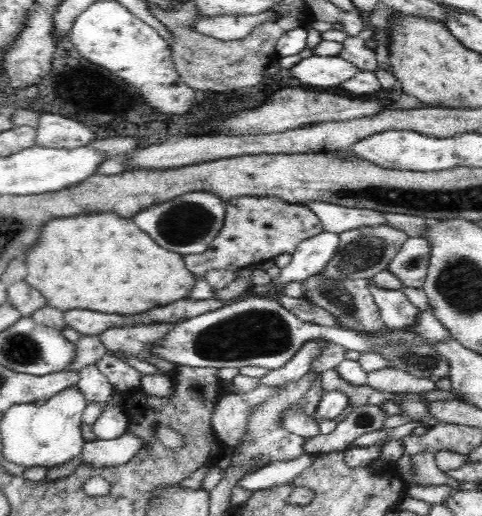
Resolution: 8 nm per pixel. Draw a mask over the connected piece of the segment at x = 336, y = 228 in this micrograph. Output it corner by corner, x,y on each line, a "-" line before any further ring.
310,201
304,204
321,219
324,229
332,233
388,224
384,214
373,209
344,207
327,201

